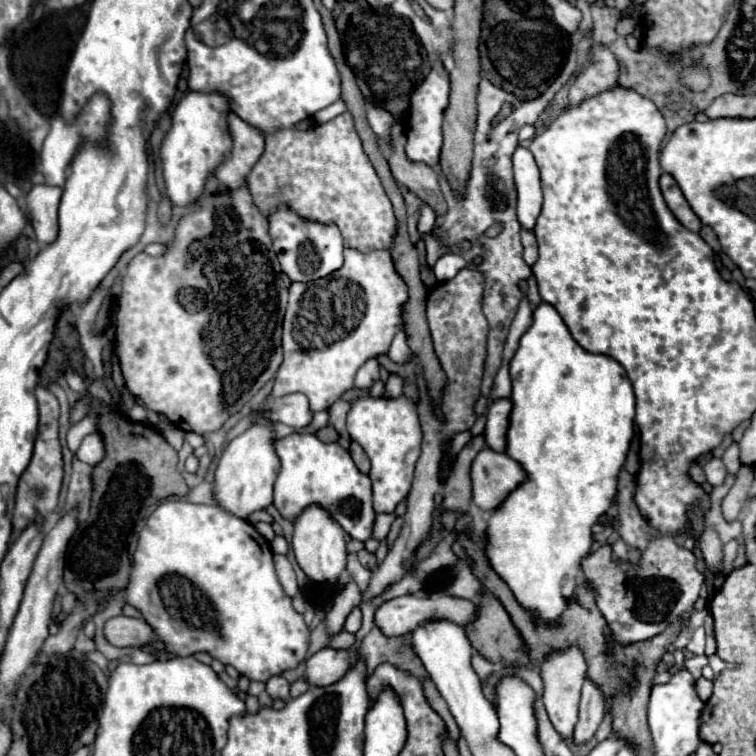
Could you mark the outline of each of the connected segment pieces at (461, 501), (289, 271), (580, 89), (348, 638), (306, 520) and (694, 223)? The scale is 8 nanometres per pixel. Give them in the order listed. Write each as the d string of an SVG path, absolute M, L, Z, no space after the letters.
M476 435L470 439L470 443L458 453L452 473L444 483L444 503L442 509L454 511L454 513L466 513L468 505L472 503L472 479L470 479L470 467L474 457L486 447L484 435Z
M278 209L268 217L270 237L274 241L274 251L278 253L278 261L282 271L292 281L314 281L322 279L344 265L344 245L342 235L336 225L322 225L310 219L302 219L288 209Z
M594 45L590 57L592 57L592 63L572 83L568 91L568 105L564 109L574 109L584 99L590 99L618 85L618 61L614 53L604 45Z
M340 631L338 635L334 635L330 639L328 647L332 647L332 649L350 649L352 643L354 643L354 635L348 633L348 631Z
M308 505L294 521L294 537L292 537L292 549L296 553L296 561L302 567L302 571L318 583L334 583L346 569L346 541L344 541L344 529L322 509L320 505Z
M664 173L660 177L660 187L662 187L662 195L666 199L666 205L670 207L674 217L678 217L678 221L682 221L682 225L686 225L686 229L698 233L702 229L702 221L698 221L698 215L690 209L688 201L684 199L682 191L678 189L674 177Z

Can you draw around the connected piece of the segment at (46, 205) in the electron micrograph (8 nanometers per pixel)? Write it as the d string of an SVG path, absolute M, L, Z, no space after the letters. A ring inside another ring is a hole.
M32 185L32 189L26 195L36 239L44 245L52 243L58 235L60 197L62 189L54 185Z

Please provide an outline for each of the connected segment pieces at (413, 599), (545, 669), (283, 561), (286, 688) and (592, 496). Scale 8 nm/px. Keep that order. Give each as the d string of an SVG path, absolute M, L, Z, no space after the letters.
M404 595L404 597L396 597L392 601L386 601L376 611L376 625L382 629L384 635L406 635L408 631L414 631L430 621L450 621L454 625L466 627L466 625L470 625L470 621L474 621L474 617L478 617L478 605L470 599L462 599L462 597L454 597L454 595L444 595L442 599Z
M570 645L566 649L556 649L556 651L548 653L538 667L540 677L544 681L544 705L546 705L548 717L562 737L570 737L574 733L576 719L578 719L580 689L586 679L586 667L588 665L586 665L584 653L578 645Z
M274 555L274 565L276 565L278 579L284 587L284 593L288 597L294 597L298 593L298 583L296 583L296 575L294 575L294 569L292 569L290 561L286 559L286 555Z
M276 675L276 677L270 677L270 681L266 681L266 691L272 699L282 699L282 701L290 701L290 683Z
M540 303L534 313L532 313L532 323L526 329L526 333L520 337L520 345L510 361L510 377L512 377L512 415L510 415L510 429L508 429L508 455L512 459L516 459L528 473L528 481L522 483L516 491L512 491L508 495L508 499L496 509L496 513L492 515L492 519L488 521L488 529L486 529L486 537L488 537L488 559L494 567L494 571L508 583L508 587L512 589L514 597L520 601L520 605L532 615L538 617L538 621L546 621L546 623L554 623L562 611L566 609L568 601L574 595L576 589L576 579L580 577L582 569L580 569L580 561L588 555L590 547L592 547L592 525L598 521L598 517L610 507L610 503L614 501L616 495L616 481L618 481L618 473L620 467L624 465L628 447L630 447L630 439L634 437L634 393L632 393L632 385L630 379L624 371L624 367L608 357L608 355L600 355L600 353L590 353L586 349L582 349L574 337L570 335L570 331L566 329L566 323L562 321L562 317L558 315L558 311L550 305L550 303Z

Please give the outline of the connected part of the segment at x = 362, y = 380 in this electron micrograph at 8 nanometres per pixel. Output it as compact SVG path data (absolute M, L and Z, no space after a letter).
M368 359L358 369L356 379L354 379L354 387L358 387L358 389L370 389L376 381L378 381L378 361L376 359Z

